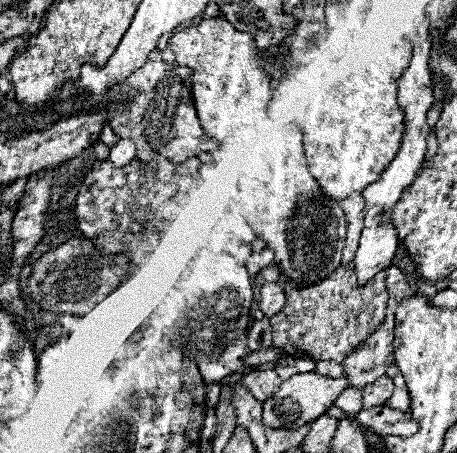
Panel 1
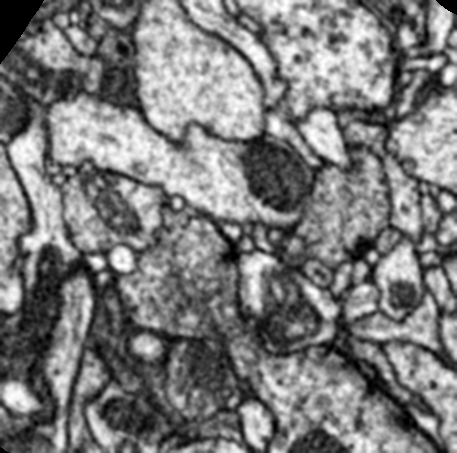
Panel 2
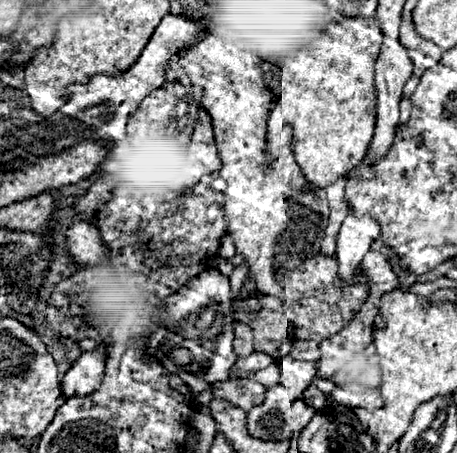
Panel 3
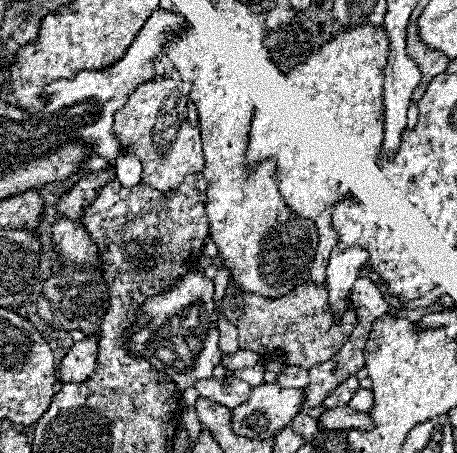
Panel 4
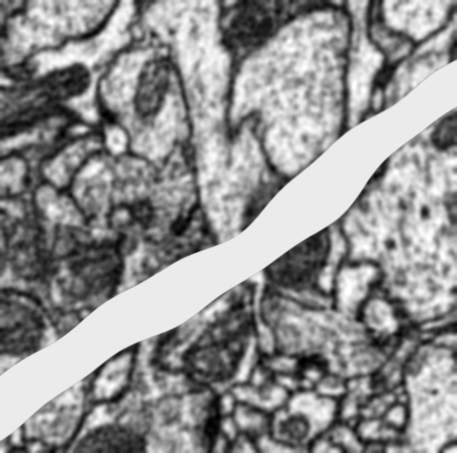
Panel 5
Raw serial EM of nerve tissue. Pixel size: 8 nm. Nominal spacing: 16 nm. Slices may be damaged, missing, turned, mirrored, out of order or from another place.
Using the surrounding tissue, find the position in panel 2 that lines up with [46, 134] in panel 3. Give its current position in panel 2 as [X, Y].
[35, 316]

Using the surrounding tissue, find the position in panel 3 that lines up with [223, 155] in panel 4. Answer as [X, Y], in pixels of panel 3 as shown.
[238, 155]

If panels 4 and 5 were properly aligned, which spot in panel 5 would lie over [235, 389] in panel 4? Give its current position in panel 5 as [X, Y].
[274, 394]

